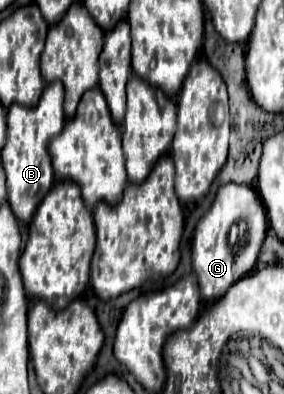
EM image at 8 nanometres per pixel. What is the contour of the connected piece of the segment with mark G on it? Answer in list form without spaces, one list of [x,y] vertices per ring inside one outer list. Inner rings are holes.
[[[228,183],[218,189],[210,211],[198,221],[194,239],[192,239],[192,269],[196,273],[204,301],[218,301],[238,279],[246,277],[254,269],[260,255],[260,247],[266,237],[266,229],[268,229],[268,223],[266,223],[264,203],[252,191],[252,187]],[[240,221],[246,221],[248,225],[246,245],[240,247],[238,253],[232,253],[232,247],[228,243],[228,231],[234,223],[240,223]]]

